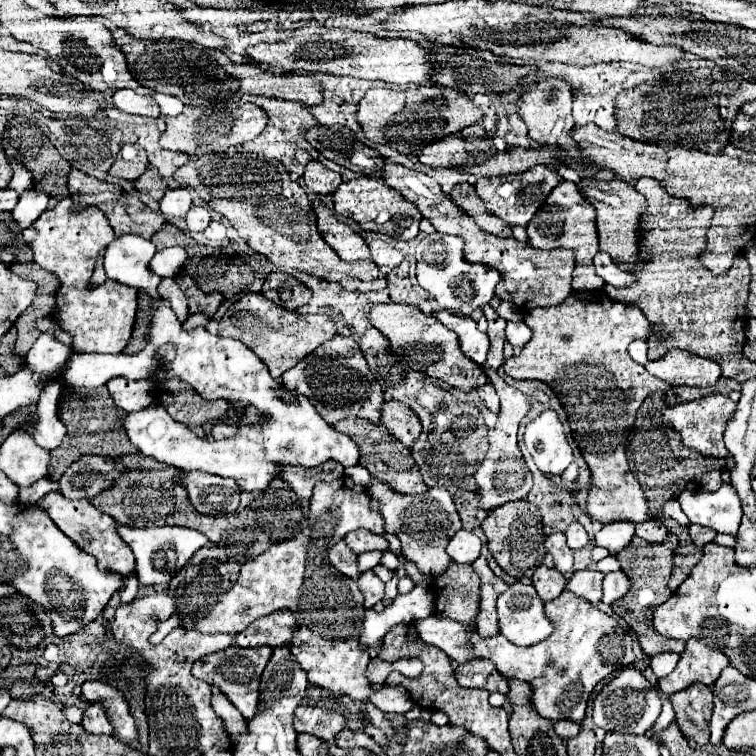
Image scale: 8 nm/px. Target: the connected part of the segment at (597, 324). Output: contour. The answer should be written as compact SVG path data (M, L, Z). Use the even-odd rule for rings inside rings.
M602 290L596 292L574 292L570 298L566 298L558 306L546 306L546 308L534 308L528 314L524 314L524 322L532 328L532 340L522 348L518 356L512 356L504 362L504 372L518 380L542 380L546 382L558 396L560 404L564 406L572 436L586 460L586 464L592 470L592 488L588 494L588 514L600 522L614 522L614 520L630 520L630 522L648 522L652 520L652 514L648 510L648 500L642 494L640 484L636 482L628 458L626 458L626 440L630 432L616 432L616 410L620 412L632 412L632 406L624 406L624 400L630 404L642 404L644 398L652 390L668 390L670 384L654 378L648 374L648 370L642 364L636 364L628 354L628 344L634 340L648 340L652 332L660 332L658 326L652 326L648 318L644 318L644 312L638 306L624 304L624 302L612 302ZM612 380L616 382L616 388L620 390L620 396L612 398Z

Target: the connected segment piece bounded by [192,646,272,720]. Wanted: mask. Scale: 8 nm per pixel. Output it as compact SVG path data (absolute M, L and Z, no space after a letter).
M230 646L228 650L216 652L216 654L208 654L204 658L200 658L194 666L192 666L192 674L208 684L218 686L228 700L248 718L252 720L256 716L258 710L258 686L260 686L260 676L262 670L268 662L272 654L270 646L260 646L260 648L240 648L240 646Z

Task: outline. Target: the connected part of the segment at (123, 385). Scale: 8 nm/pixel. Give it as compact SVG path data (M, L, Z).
M114 378L108 384L110 396L114 398L116 406L126 412L144 410L154 402L152 394L152 382L150 380L126 380L126 378Z

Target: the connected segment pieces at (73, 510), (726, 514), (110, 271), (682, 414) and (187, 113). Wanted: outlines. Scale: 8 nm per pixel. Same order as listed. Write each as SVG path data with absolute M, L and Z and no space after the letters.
M48 492L44 496L44 500L40 500L38 504L50 514L50 518L68 538L72 538L84 552L96 556L100 570L118 572L122 578L128 578L130 574L134 574L134 570L136 570L134 554L132 554L130 546L116 534L116 526L118 526L116 520L110 518L108 514L100 512L98 508L94 508L90 504L90 500L68 500L60 492Z
M722 484L716 492L690 492L680 494L680 506L690 522L710 526L716 532L736 534L742 520L742 506L734 486Z
M134 234L116 238L104 254L106 276L124 282L134 288L142 288L150 296L158 296L160 276L152 274L150 260L156 254L156 246Z
M710 394L710 396L704 396L704 398L692 400L692 402L684 402L684 404L674 406L674 408L666 408L664 410L664 422L674 426L674 430L680 432L684 446L688 446L688 448L692 448L692 450L696 450L696 452L700 452L704 456L726 458L728 460L726 466L730 470L732 462L730 462L728 450L724 446L722 434L724 434L724 426L730 420L730 416L734 414L734 410L736 410L736 402L732 402L728 396Z
M246 102L232 112L210 112L210 108L206 106L186 106L182 114L166 118L166 132L160 138L160 146L166 150L188 152L196 158L212 152L226 152L230 146L244 144L260 136L262 130L268 126L268 120L268 112L252 102Z

